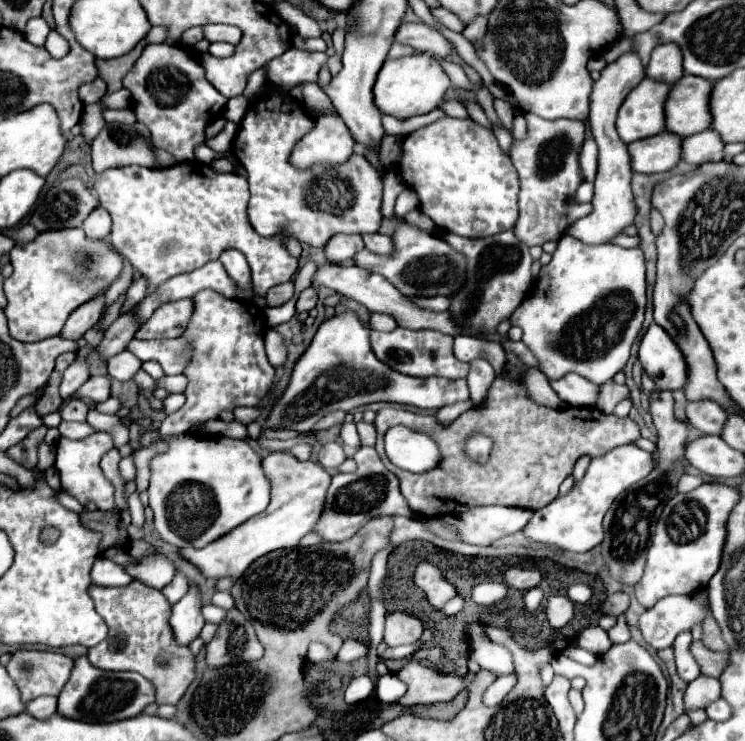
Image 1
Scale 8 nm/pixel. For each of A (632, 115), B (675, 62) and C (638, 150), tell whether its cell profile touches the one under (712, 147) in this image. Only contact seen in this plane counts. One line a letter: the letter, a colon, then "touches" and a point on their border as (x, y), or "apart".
A: apart
B: apart
C: touches (681, 150)

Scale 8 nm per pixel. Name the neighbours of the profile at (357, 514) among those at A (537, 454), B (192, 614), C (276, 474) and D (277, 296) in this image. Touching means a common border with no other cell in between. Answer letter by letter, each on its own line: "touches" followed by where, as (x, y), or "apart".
A: touches (398, 482)
B: apart
C: touches (324, 503)
D: apart

